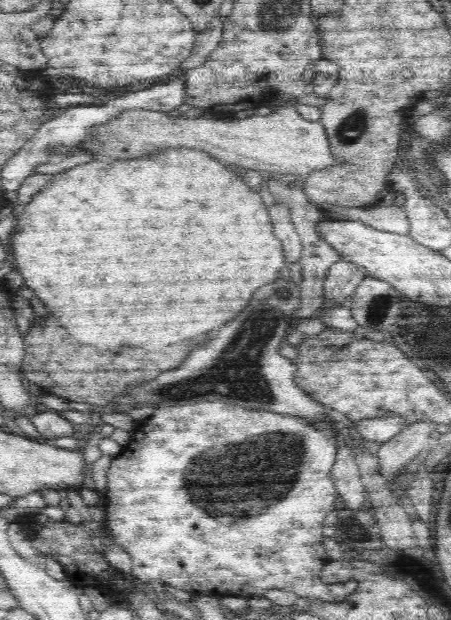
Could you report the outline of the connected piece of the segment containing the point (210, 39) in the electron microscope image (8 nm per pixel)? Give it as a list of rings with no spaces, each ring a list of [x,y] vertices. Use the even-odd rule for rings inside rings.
[[[216,16],[211,20],[204,32],[197,33],[192,54],[179,66],[180,72],[200,66],[208,58],[208,55],[215,48],[218,48],[220,40],[223,38],[222,24],[224,24],[224,20]]]

